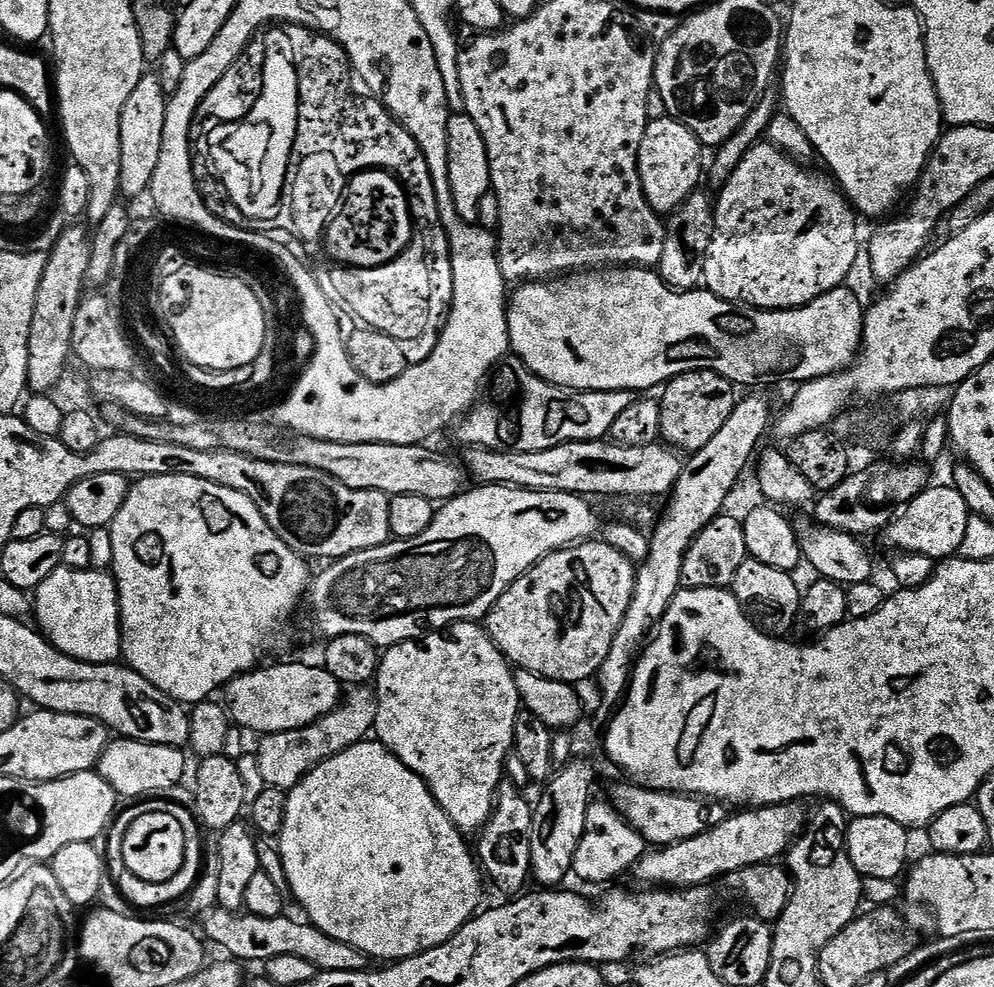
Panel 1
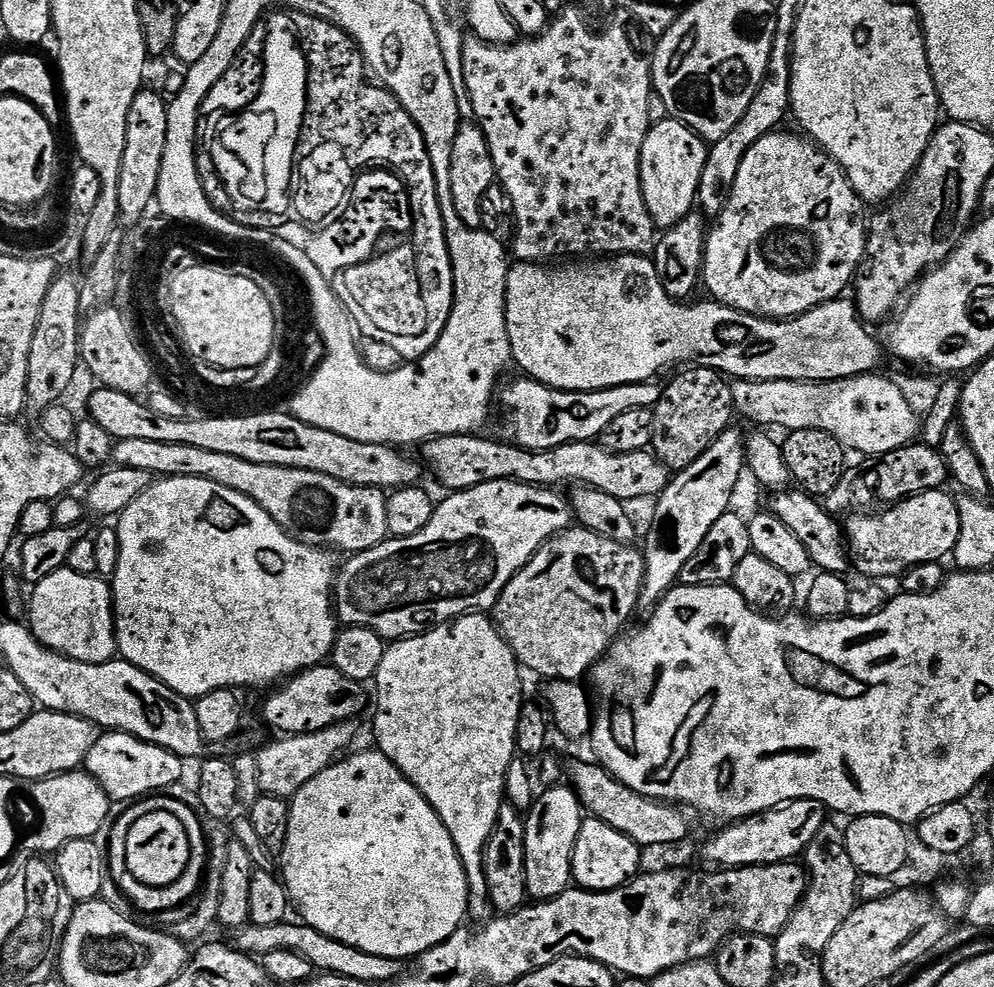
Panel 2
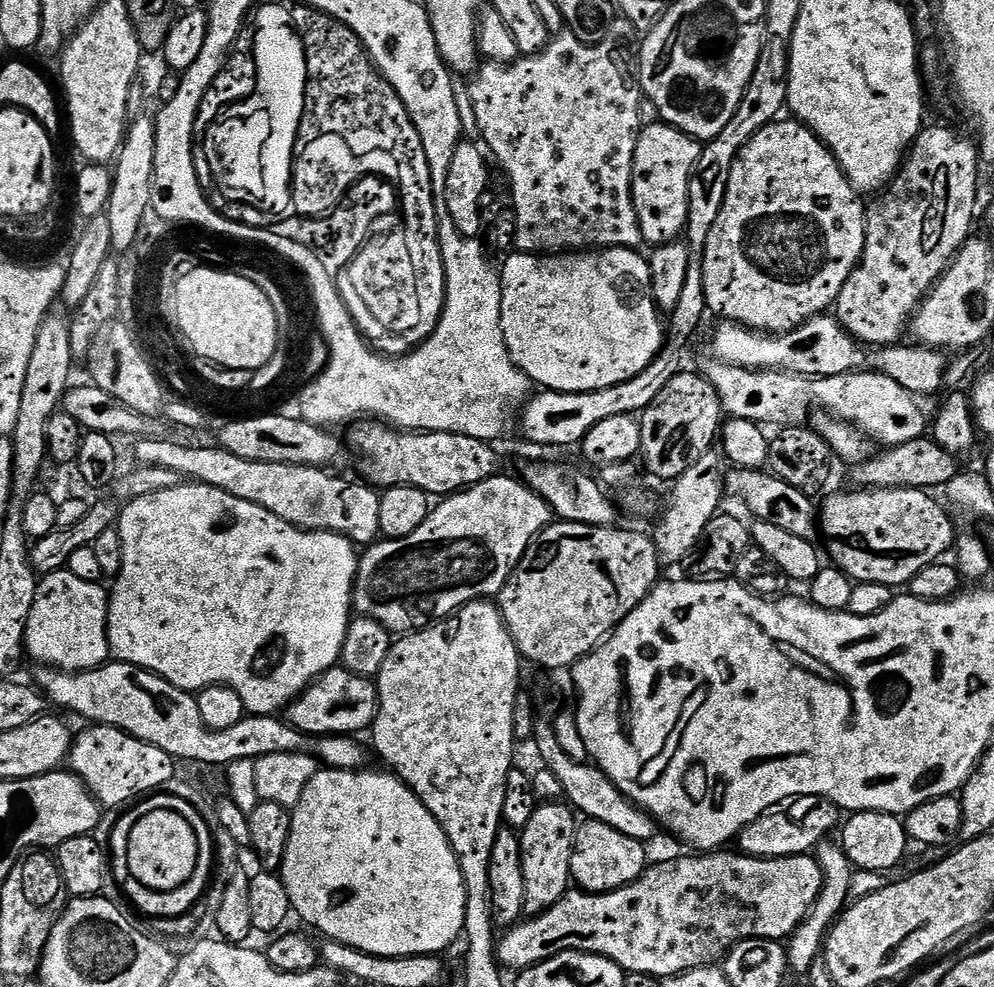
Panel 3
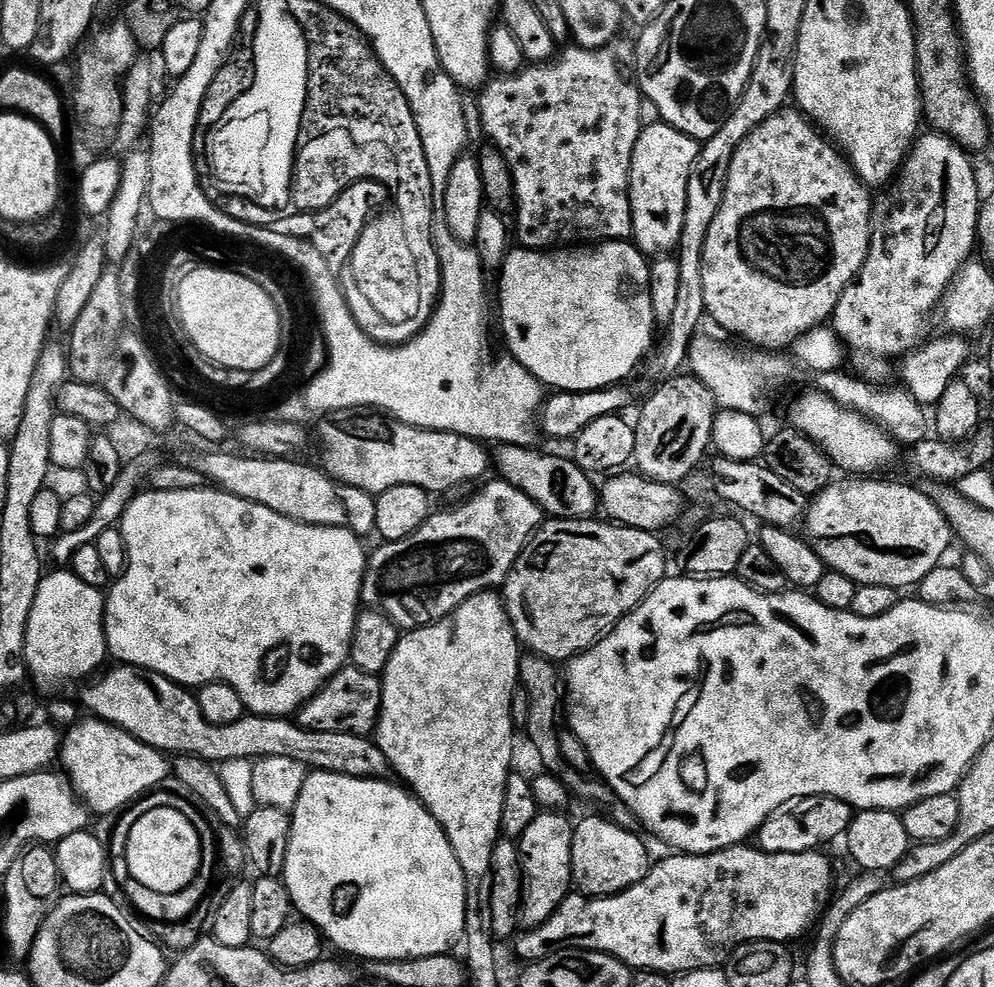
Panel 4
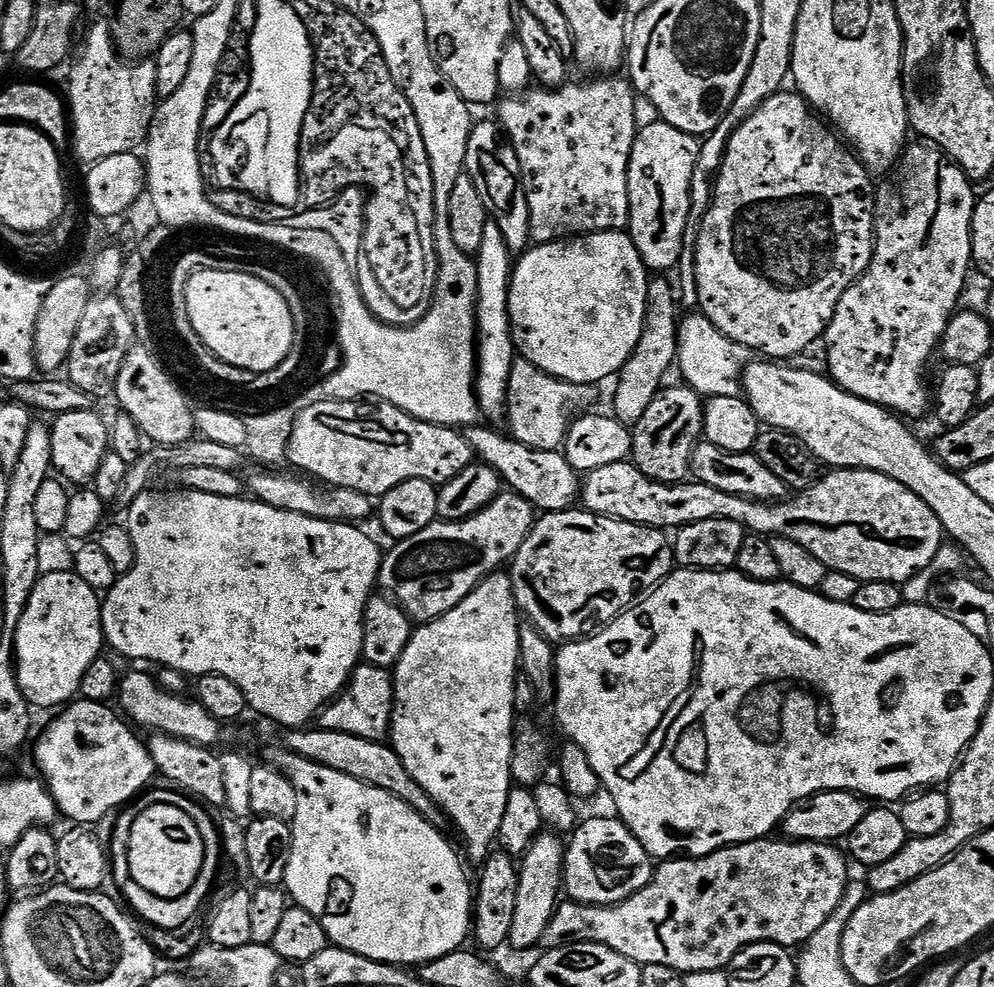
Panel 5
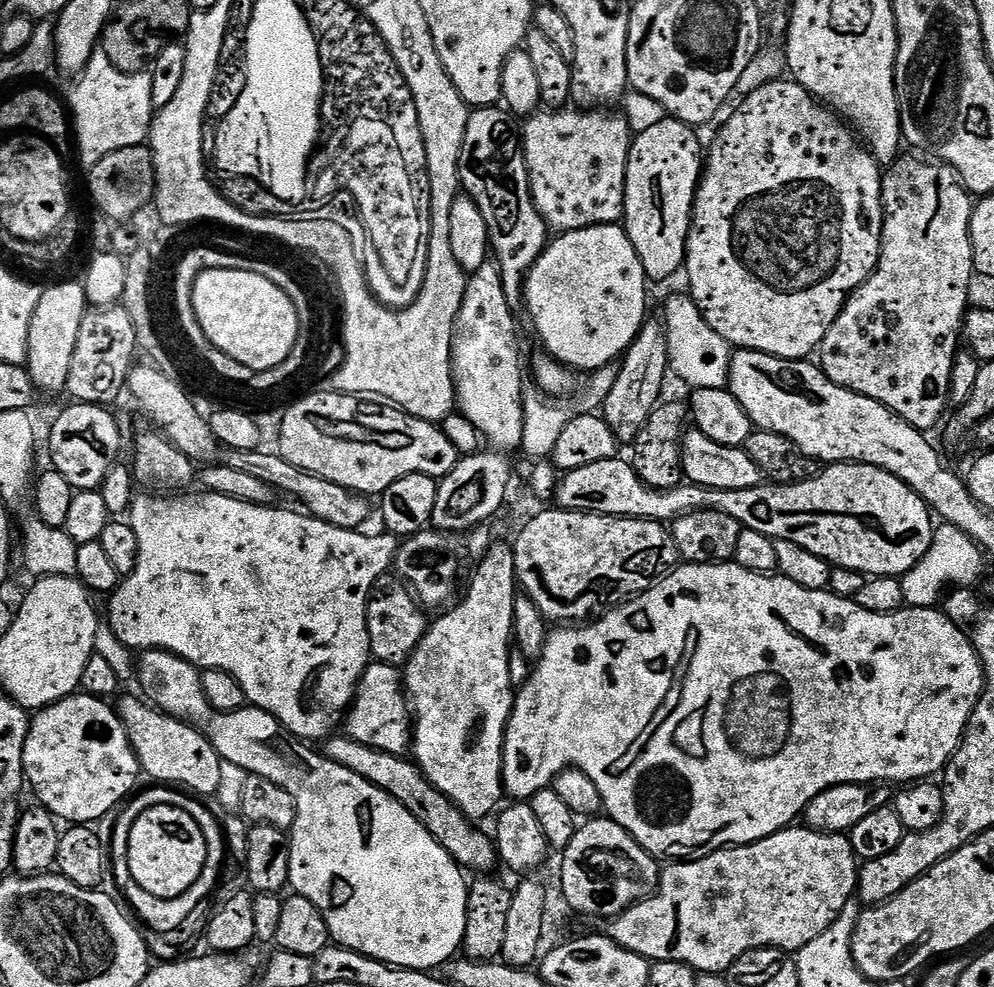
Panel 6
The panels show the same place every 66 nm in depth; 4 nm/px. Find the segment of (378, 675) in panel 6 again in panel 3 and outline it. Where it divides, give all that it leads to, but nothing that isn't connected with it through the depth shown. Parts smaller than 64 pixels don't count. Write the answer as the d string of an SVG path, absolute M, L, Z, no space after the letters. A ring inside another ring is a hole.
M343 666L332 668L329 672L324 672L319 678L312 681L305 688L302 695L297 696L286 709L286 719L289 724L293 724L299 732L306 736L347 736L349 734L367 733L371 729L372 723L376 721L376 712L380 709L380 695L376 692L376 685L367 676L359 676L349 672Z

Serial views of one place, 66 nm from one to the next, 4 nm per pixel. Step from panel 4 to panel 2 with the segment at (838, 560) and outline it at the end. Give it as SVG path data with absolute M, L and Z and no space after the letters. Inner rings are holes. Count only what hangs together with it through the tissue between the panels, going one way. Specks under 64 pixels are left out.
M937 490L924 492L921 496L912 496L883 509L881 516L876 514L852 514L847 517L846 547L848 558L853 569L864 575L864 578L880 578L876 576L903 577L908 569L919 564L934 564L951 557L959 536L959 512L955 499L947 496L947 491Z

